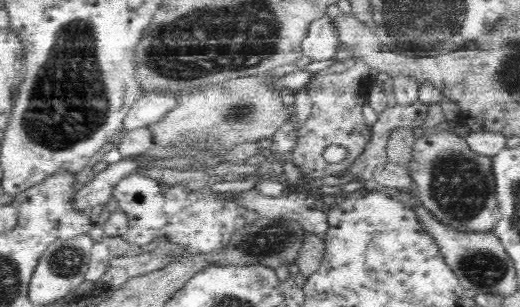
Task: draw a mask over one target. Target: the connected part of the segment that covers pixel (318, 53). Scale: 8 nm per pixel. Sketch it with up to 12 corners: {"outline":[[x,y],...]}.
{"outline":[[331,20],[310,24],[300,52],[313,62],[336,56]]}

